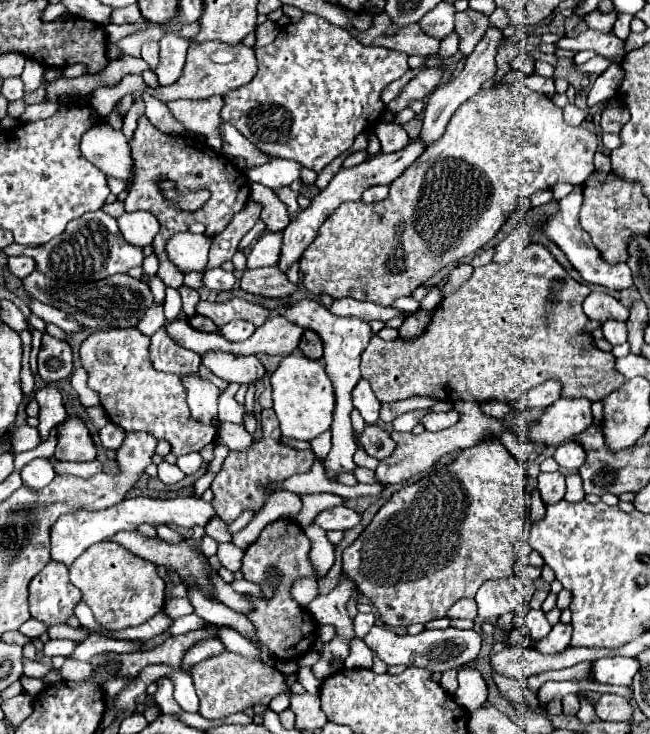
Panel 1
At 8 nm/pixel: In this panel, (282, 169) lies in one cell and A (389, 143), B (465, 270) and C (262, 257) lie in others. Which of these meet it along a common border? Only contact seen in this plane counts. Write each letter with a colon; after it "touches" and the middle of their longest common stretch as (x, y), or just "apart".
A: apart
B: apart
C: apart

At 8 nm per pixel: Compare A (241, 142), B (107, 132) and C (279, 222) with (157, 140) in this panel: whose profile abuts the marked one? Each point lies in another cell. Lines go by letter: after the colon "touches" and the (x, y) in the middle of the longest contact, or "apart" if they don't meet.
A: touches (226, 155)
B: touches (131, 153)
C: touches (250, 190)

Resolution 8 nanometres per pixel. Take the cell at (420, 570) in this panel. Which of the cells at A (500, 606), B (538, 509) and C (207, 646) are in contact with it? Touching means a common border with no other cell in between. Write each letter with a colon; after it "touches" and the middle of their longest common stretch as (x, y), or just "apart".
A: touches (489, 579)
B: touches (529, 505)
C: apart

